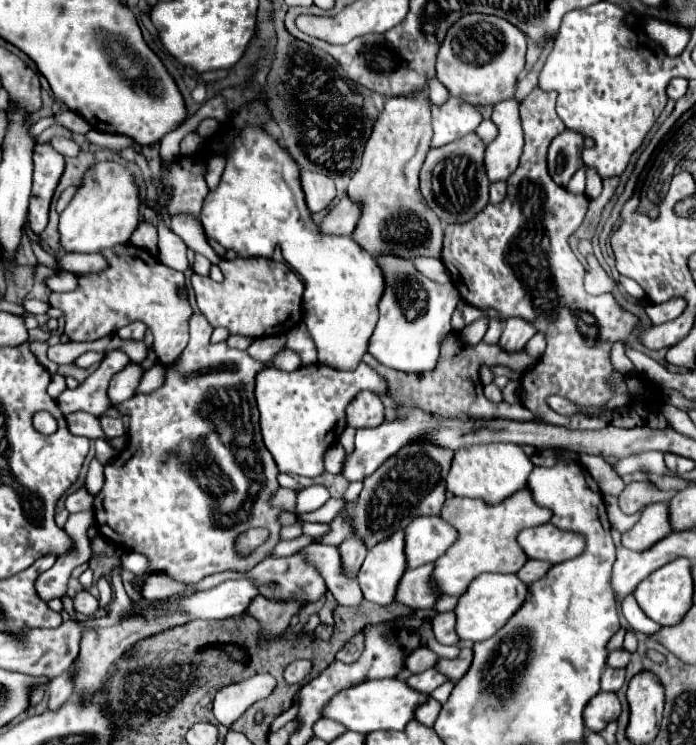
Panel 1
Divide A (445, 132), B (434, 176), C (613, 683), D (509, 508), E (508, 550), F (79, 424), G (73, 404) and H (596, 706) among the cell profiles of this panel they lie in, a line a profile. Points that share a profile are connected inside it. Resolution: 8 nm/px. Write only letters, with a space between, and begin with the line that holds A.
A
B
C
D E
F
G
H

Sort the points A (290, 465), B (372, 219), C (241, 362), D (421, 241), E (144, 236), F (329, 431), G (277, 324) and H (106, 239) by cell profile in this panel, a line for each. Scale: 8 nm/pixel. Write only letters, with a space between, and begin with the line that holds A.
A F
B D
C
E
G
H

